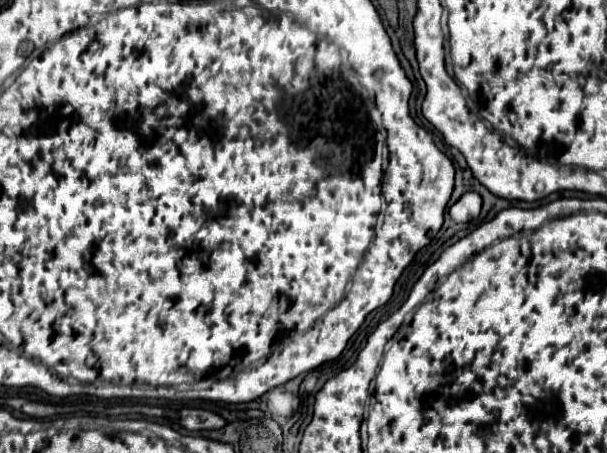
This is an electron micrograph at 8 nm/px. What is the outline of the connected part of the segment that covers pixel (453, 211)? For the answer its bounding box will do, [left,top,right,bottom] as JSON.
[450,191,482,223]

